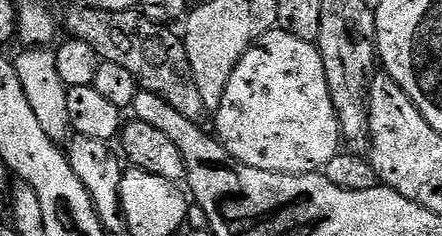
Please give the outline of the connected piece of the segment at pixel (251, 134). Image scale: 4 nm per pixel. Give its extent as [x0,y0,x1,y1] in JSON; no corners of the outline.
[215,28,343,174]

